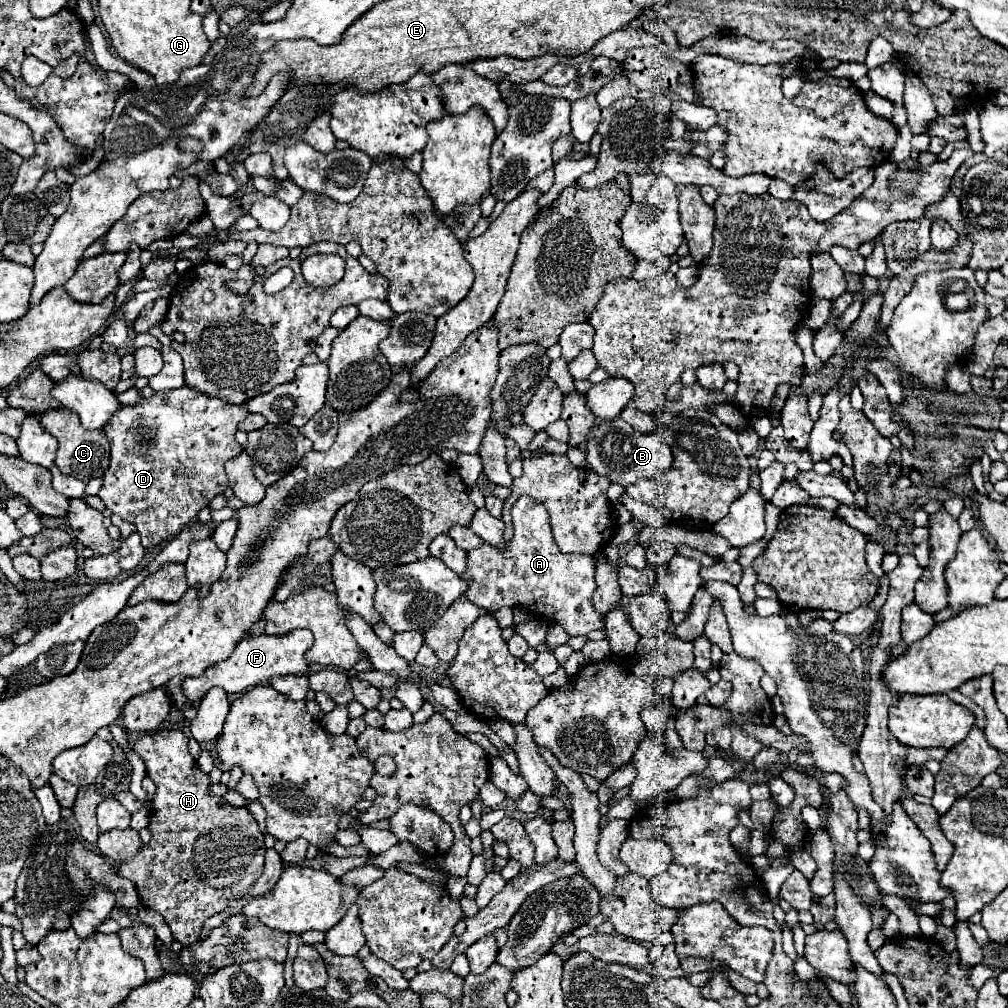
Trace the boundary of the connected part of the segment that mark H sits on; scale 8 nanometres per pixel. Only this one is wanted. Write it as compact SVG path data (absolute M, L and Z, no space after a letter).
M181 730L145 732L133 744L147 766L147 776L157 786L149 820L153 838L131 858L131 864L121 864L117 872L143 892L141 904L157 910L183 946L199 940L209 916L247 894L263 872L267 850L247 808L233 808L221 796L209 794L209 776L199 770L187 746L189 738Z

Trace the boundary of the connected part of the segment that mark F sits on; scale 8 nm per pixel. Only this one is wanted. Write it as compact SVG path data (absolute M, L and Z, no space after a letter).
M307 628L303 630L295 630L283 636L249 636L245 640L241 640L235 648L235 652L225 660L225 662L217 662L213 666L209 666L203 676L197 678L187 678L183 682L183 692L191 702L199 702L209 688L219 686L223 688L227 694L241 694L247 688L265 684L271 676L281 676L281 674L307 674L309 672L309 662L305 658L307 650L313 644L313 634L307 632Z

